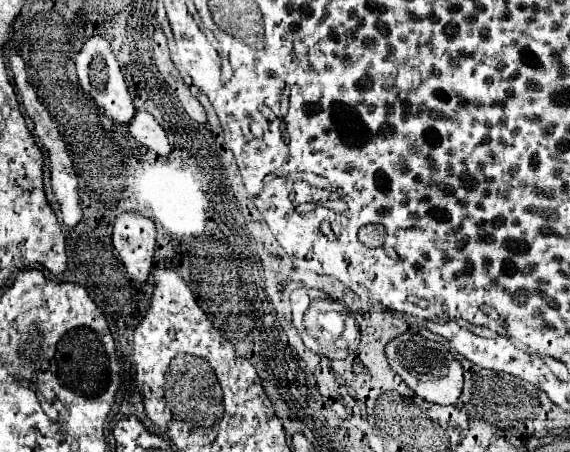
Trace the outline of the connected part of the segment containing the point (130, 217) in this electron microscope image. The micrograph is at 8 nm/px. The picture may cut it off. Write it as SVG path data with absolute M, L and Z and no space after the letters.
M134 211L120 213L114 221L112 245L118 251L120 261L124 263L130 277L144 283L154 269L154 223Z

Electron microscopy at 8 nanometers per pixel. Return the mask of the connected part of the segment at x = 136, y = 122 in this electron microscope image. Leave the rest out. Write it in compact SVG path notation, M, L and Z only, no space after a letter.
M138 111L136 117L132 117L132 121L126 125L128 133L142 145L146 145L148 149L160 153L160 155L168 155L170 153L170 145L166 139L166 131L160 127L160 123L146 111Z

